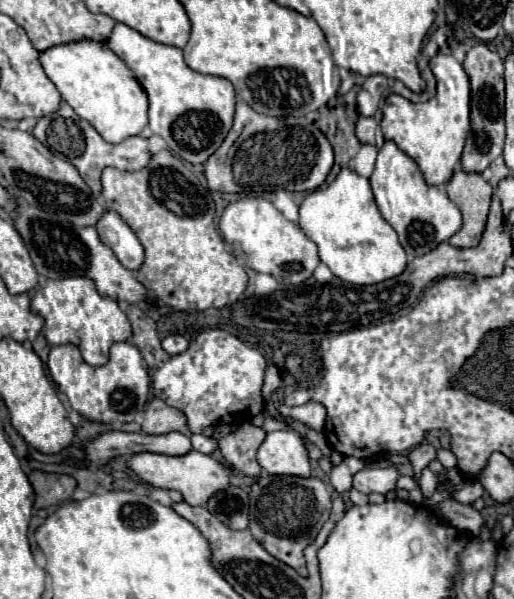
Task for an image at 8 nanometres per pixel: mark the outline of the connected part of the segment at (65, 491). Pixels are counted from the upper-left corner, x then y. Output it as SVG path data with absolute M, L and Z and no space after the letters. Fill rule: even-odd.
M31 471L29 481L35 489L35 509L59 505L67 499L71 499L73 489L77 481L69 475L57 475L57 473L45 473L45 471Z

